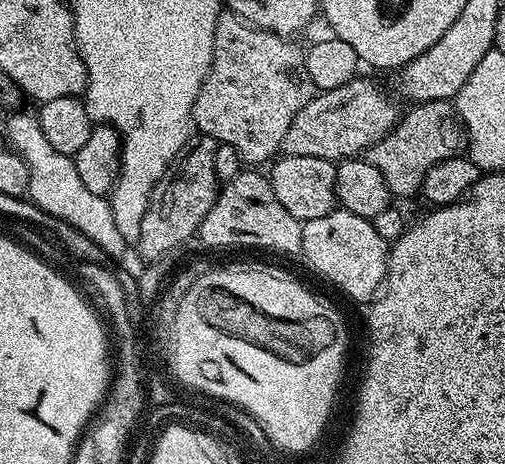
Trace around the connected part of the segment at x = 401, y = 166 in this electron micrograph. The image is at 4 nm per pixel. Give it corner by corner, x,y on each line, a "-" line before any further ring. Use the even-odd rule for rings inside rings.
448,99
418,103
408,108
410,111
398,118
397,124
390,129
374,147
370,147
367,158
387,181
390,196
409,199
416,196
423,185
423,177
439,161
447,161
458,154
463,147
463,128
457,117
457,108

